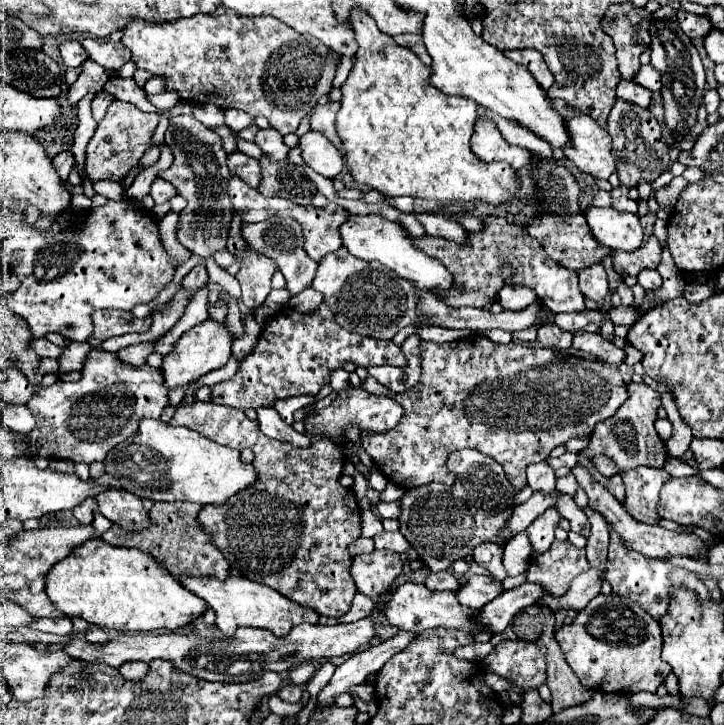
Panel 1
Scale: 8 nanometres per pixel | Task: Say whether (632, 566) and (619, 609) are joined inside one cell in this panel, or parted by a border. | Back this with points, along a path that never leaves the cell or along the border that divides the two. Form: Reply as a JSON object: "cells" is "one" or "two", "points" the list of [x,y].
{"cells":"two","points":[[614,593],[625,597],[626,601],[636,602],[646,613],[650,614],[650,617],[659,621]]}

